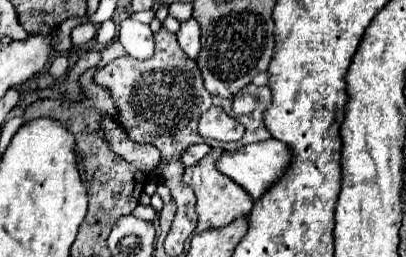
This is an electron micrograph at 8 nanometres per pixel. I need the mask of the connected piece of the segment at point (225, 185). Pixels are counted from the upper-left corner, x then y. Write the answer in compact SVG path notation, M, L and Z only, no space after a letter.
M211 149L211 153L207 157L203 157L195 167L187 167L183 173L183 183L189 185L193 189L193 193L197 195L197 215L199 215L199 225L197 231L205 231L205 229L217 229L217 227L225 227L231 221L235 221L237 217L245 217L251 213L253 209L253 199L249 197L249 193L245 193L245 189L241 189L239 185L235 185L235 181L229 181L229 177L223 177L217 169L217 157L225 153L225 149Z

